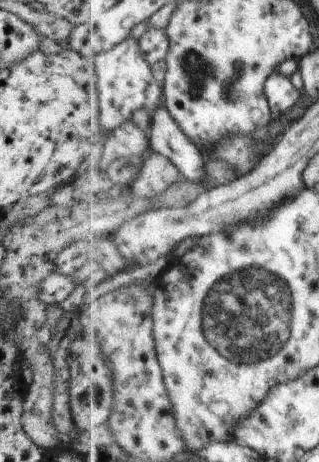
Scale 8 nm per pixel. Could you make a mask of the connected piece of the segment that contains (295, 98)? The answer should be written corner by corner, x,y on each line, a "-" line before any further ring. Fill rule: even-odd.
278,69
267,81
266,92
271,108
273,108
275,114
281,116
295,108
303,97
302,90
291,82
289,76
285,76

